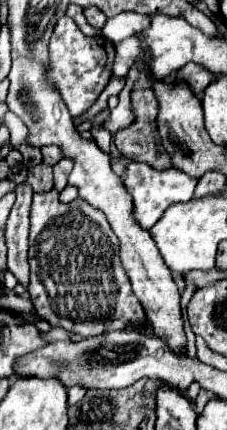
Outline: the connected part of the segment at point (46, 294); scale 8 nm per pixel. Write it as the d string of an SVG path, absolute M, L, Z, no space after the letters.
M50 189L48 193L36 193L30 211L29 241L30 283L28 283L28 293L42 319L52 323L54 327L60 325L82 337L116 331L116 329L122 329L128 321L142 323L146 319L146 313L142 305L136 301L130 281L126 277L126 271L120 263L118 237L110 229L102 211L96 211L82 199L74 199L72 203L60 203L56 189Z

